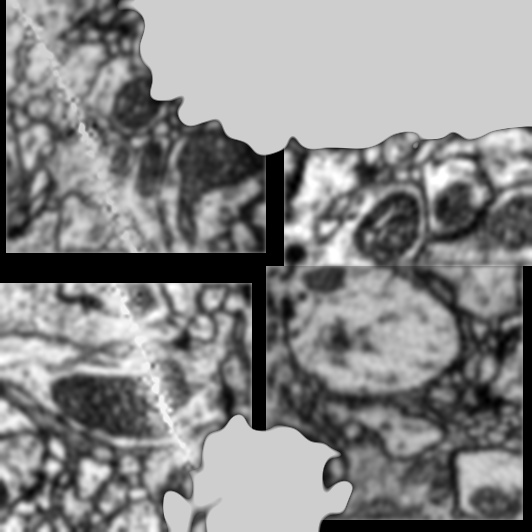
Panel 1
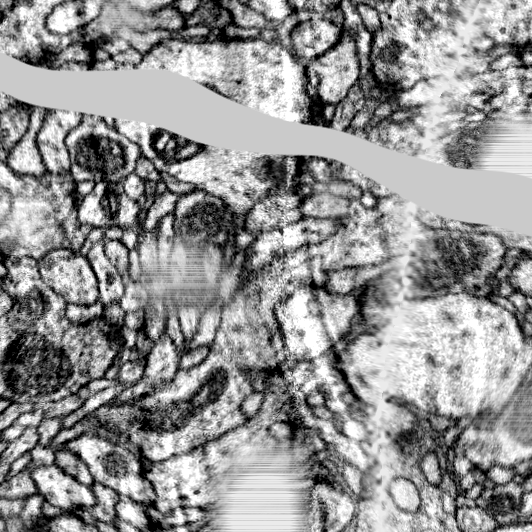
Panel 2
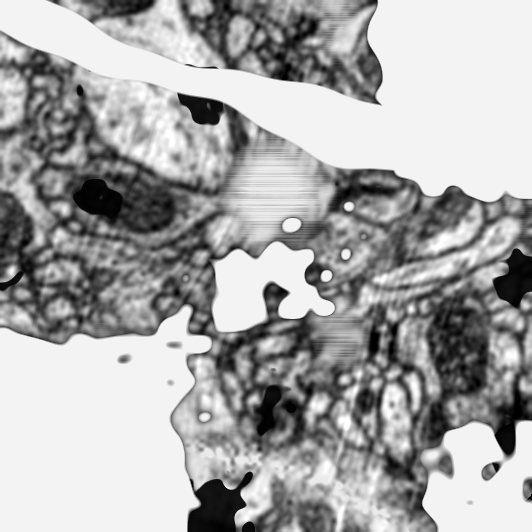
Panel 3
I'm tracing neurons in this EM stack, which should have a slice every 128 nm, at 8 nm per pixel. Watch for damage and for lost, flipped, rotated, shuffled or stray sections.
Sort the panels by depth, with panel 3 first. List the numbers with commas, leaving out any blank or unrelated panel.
3, 2, 1

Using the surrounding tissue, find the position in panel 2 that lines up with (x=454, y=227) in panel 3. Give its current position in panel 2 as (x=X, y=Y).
(x=104, y=453)

